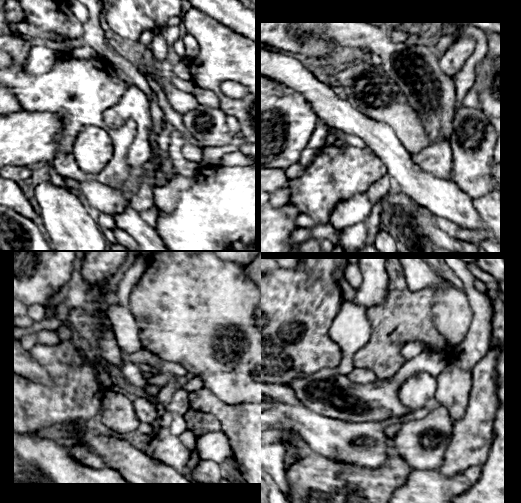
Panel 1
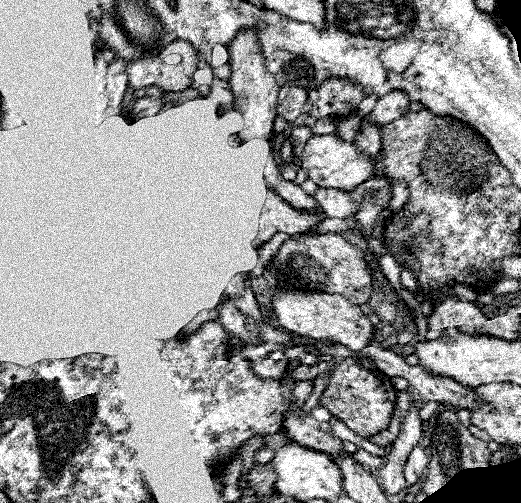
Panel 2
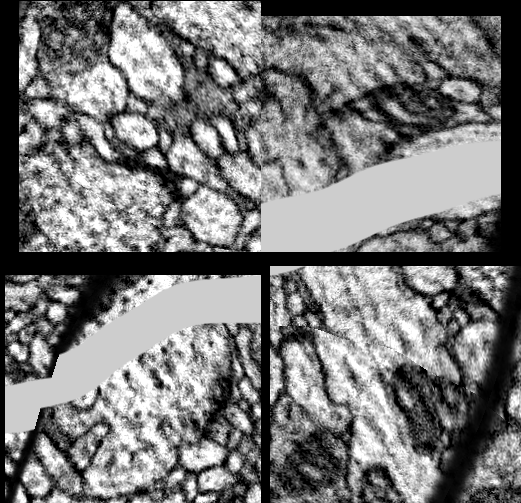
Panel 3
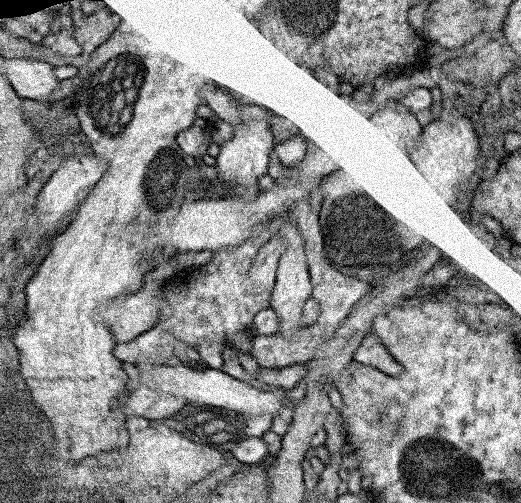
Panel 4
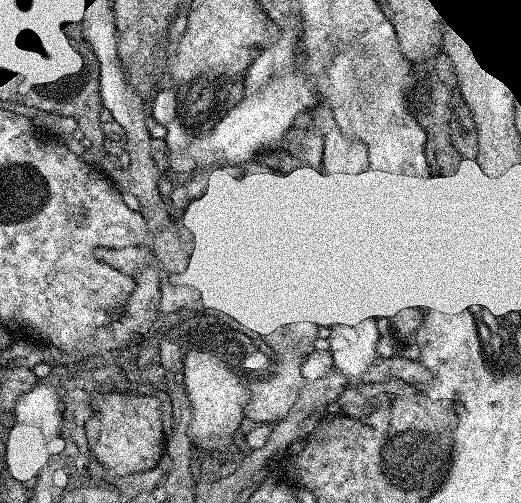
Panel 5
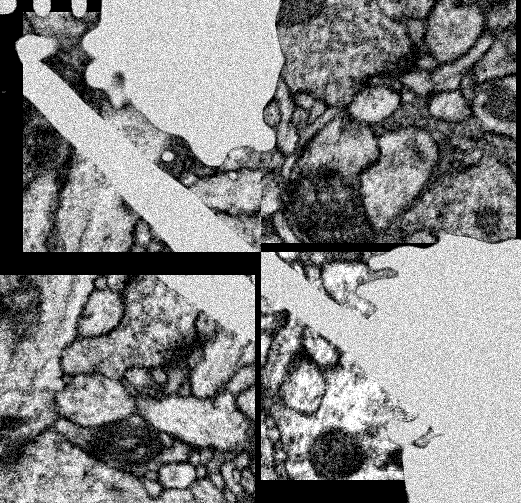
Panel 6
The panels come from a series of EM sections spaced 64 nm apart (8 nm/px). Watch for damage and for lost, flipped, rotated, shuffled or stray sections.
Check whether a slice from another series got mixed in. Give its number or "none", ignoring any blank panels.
1

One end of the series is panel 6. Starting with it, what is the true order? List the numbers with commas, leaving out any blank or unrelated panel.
6, 3, 4, 5, 2

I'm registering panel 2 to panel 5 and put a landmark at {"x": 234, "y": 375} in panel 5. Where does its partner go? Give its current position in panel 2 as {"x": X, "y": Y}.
{"x": 314, "y": 298}

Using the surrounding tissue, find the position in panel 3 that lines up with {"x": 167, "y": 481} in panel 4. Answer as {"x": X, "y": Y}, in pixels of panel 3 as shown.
{"x": 350, "y": 35}

